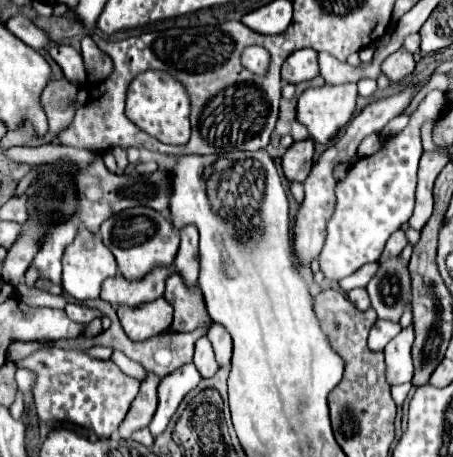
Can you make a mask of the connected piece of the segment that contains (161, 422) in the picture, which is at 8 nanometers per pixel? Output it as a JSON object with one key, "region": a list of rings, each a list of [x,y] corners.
{"region":[[[193,362],[177,368],[175,372],[171,372],[169,376],[165,376],[161,380],[161,384],[159,384],[159,408],[149,424],[149,430],[153,436],[159,436],[167,428],[167,424],[169,424],[171,416],[175,414],[175,410],[179,408],[181,400],[185,398],[185,394],[189,390],[193,390],[199,384],[199,380],[201,380],[201,374],[197,372]]]}

